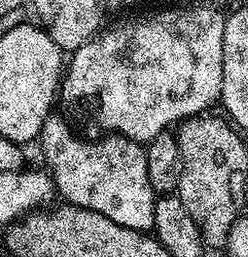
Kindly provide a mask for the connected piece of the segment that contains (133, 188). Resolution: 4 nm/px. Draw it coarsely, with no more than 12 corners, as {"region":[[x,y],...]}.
{"region":[[52,114],[40,145],[57,195],[150,232],[139,141],[81,140]]}

